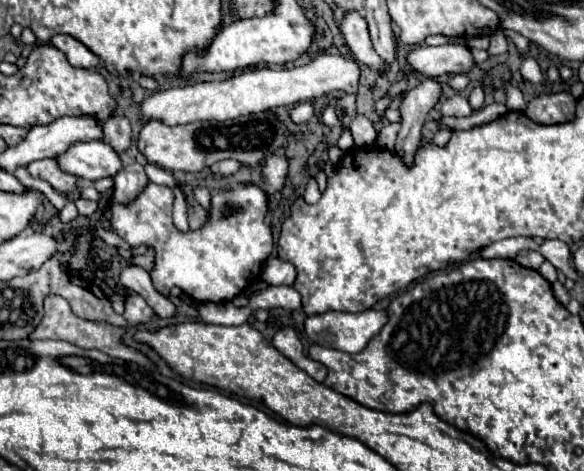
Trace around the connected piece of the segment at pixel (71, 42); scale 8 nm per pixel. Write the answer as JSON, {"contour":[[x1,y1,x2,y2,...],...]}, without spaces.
{"contour":[[56,34,50,40,52,46,56,46,58,50,62,50,68,58,68,62,76,68,86,68,86,70,94,70,98,66,98,56,92,54,82,42,78,42,76,38,68,36,68,34]]}

